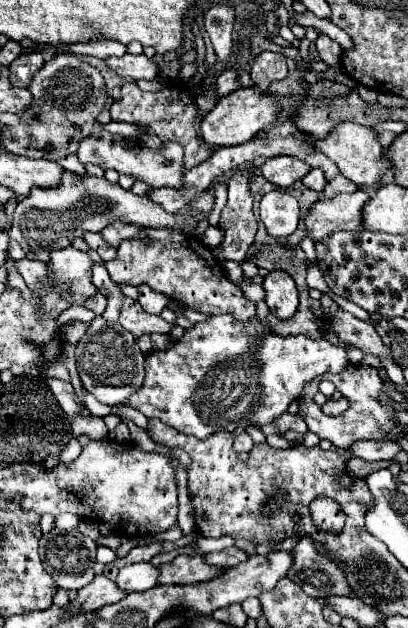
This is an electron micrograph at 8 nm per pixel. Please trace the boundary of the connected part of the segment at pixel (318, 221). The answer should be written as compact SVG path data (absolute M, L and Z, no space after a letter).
M362 189L350 195L336 195L332 201L322 199L314 203L312 211L304 219L306 229L314 241L320 241L336 231L360 231L364 229L362 209L370 201L370 195Z

